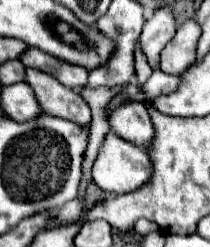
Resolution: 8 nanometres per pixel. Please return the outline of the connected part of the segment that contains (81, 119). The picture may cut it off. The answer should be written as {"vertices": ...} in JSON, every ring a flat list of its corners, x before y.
{"vertices":[[26,68,26,84,36,92,36,100,40,100,40,106,46,114,72,120,80,126,90,124,90,108,78,90,66,88,56,78,36,68]]}

